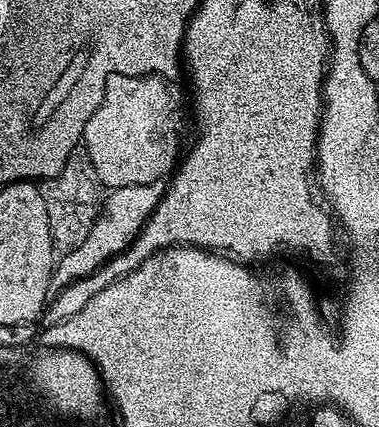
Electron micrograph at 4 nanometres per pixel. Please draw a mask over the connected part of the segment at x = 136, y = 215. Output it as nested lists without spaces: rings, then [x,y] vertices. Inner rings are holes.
[[[156,179],[147,185],[133,185],[131,187],[110,190],[103,199],[100,212],[97,214],[87,239],[76,248],[66,250],[65,255],[60,256],[54,264],[52,278],[58,288],[63,288],[68,283],[78,278],[81,267],[81,255],[93,255],[87,265],[89,271],[94,271],[114,257],[126,250],[133,243],[135,237],[145,226],[146,220],[157,207],[159,201],[165,195],[168,184],[163,179]],[[69,257],[69,261],[67,258]]]

